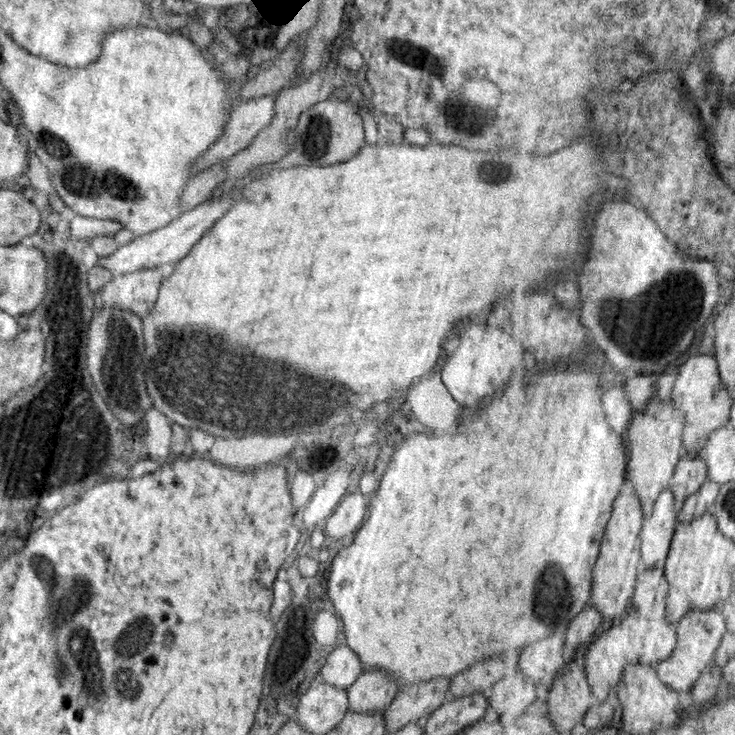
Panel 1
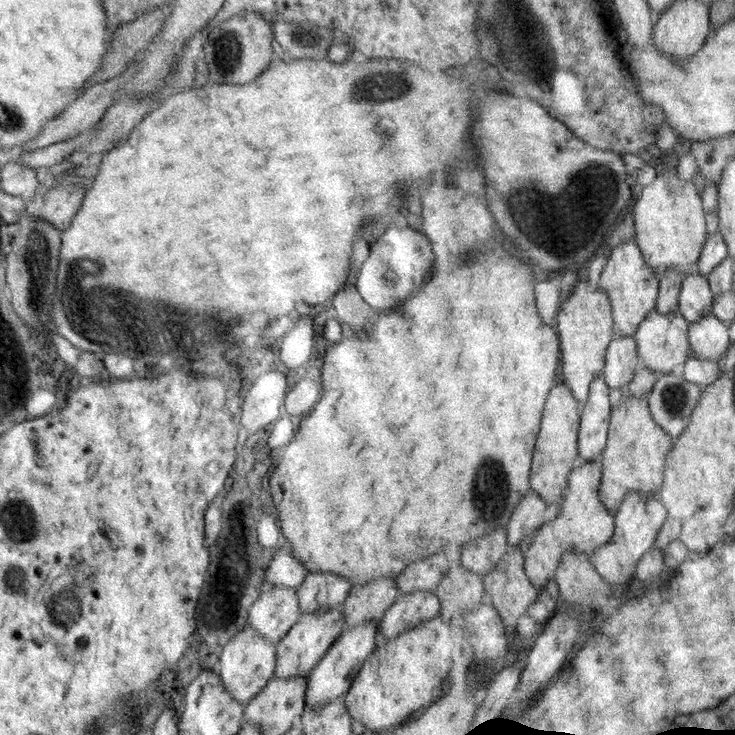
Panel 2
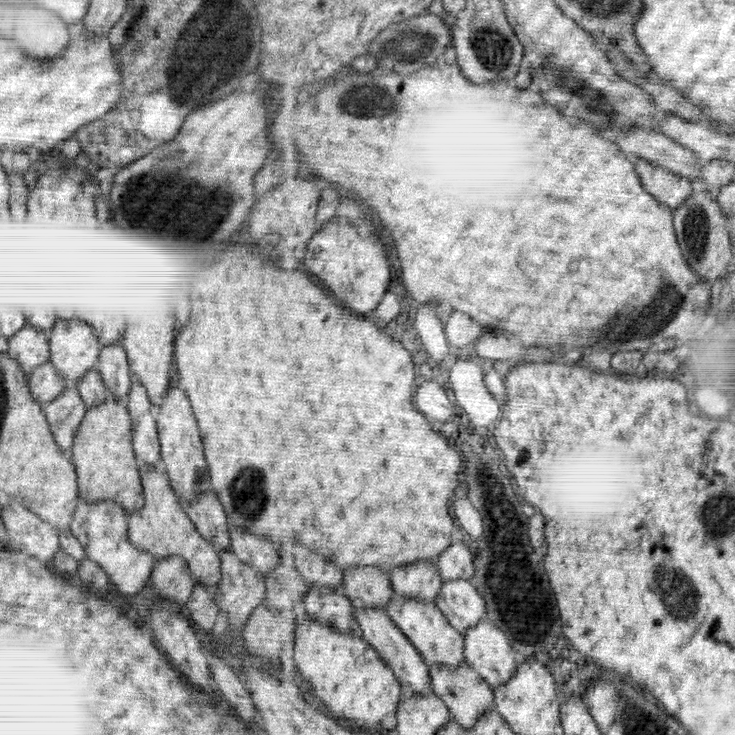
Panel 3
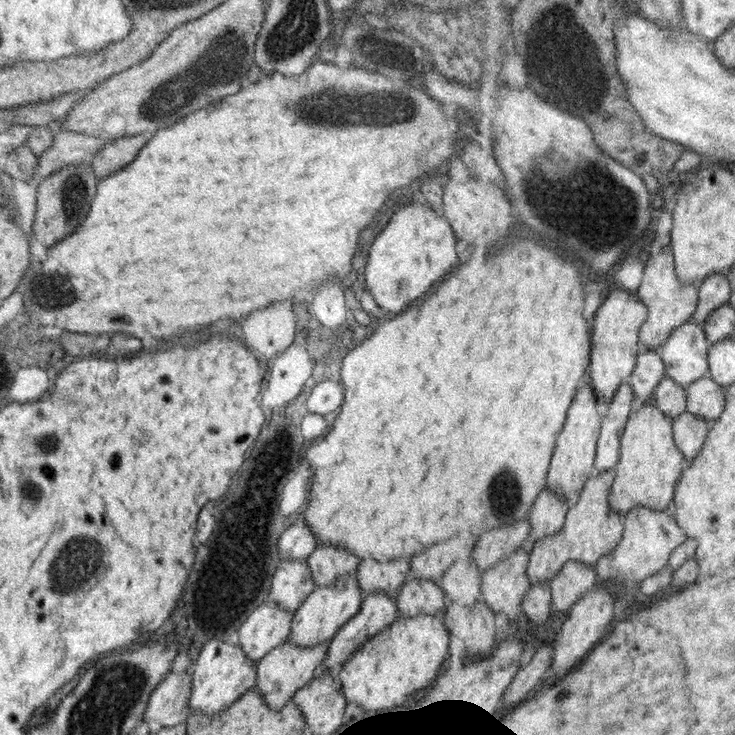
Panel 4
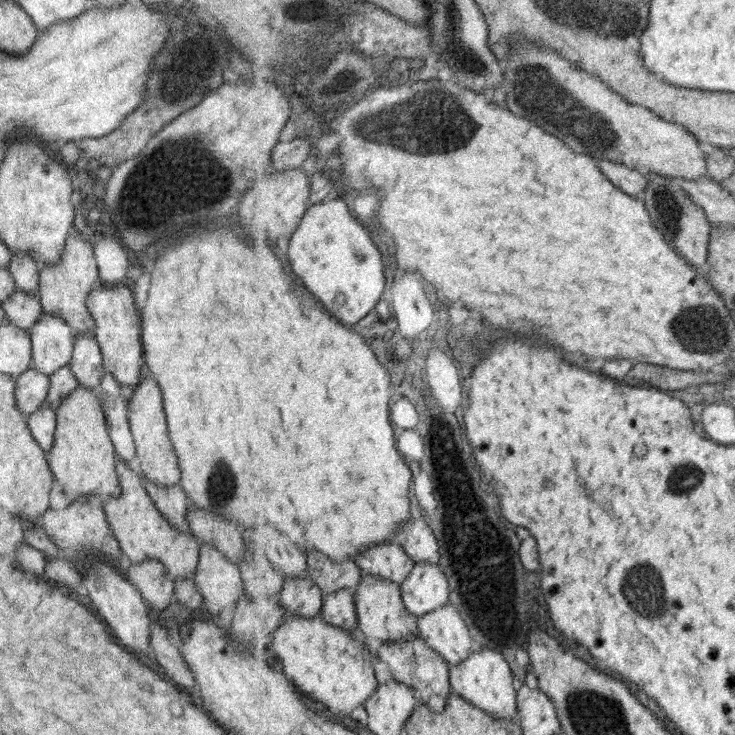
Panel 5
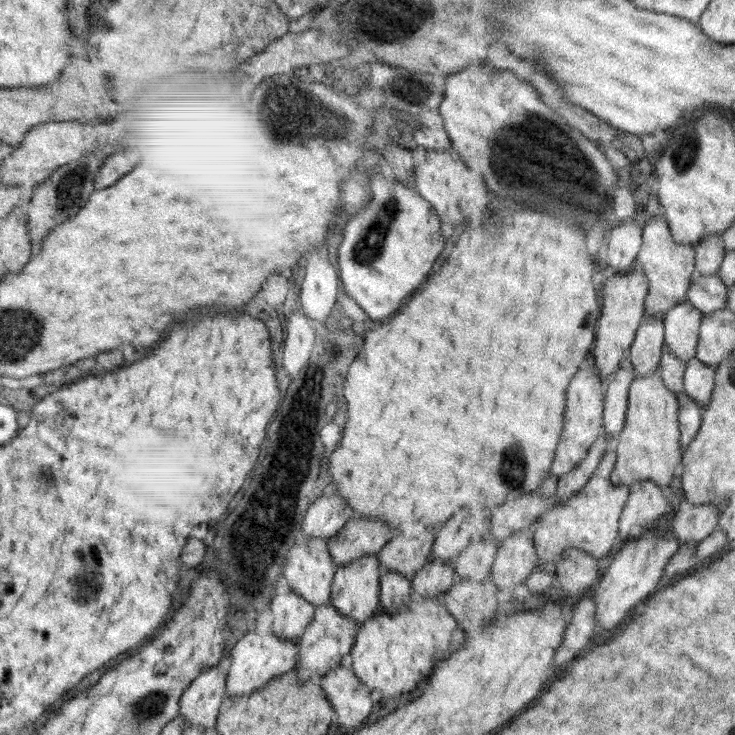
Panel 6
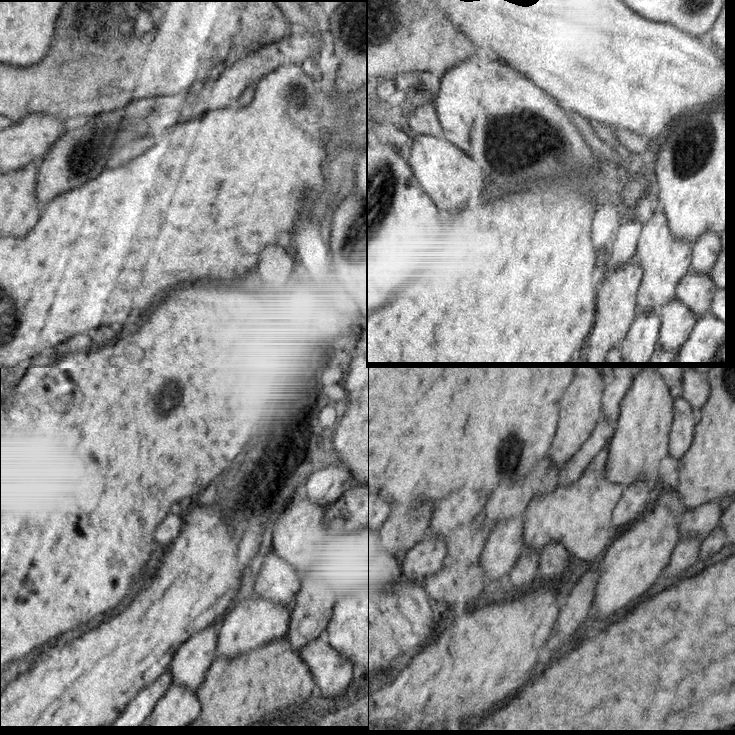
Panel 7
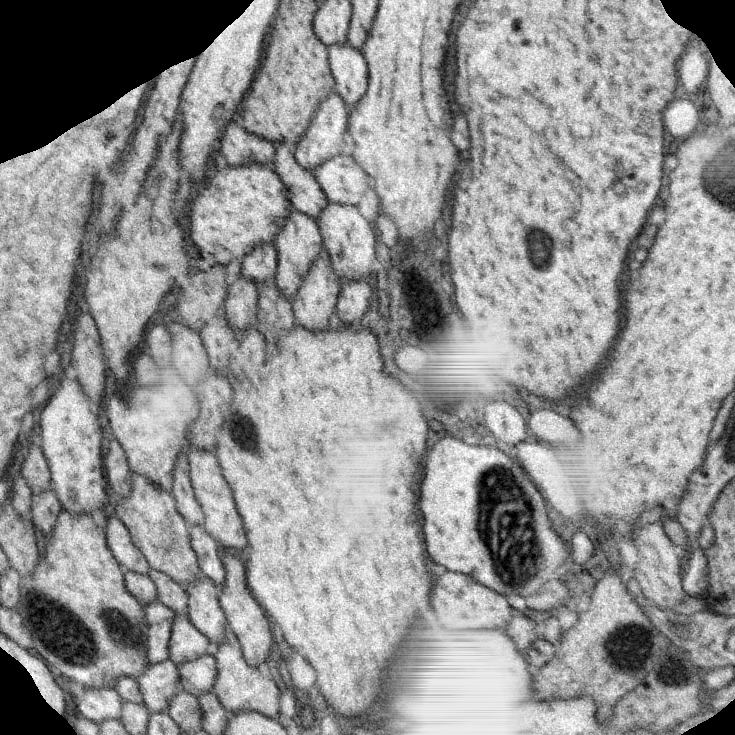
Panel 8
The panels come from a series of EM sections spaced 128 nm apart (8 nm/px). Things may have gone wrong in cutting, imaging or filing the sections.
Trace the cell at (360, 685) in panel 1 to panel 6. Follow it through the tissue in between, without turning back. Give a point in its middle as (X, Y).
(362, 535)

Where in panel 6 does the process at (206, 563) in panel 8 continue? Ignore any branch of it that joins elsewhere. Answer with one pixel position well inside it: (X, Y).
(620, 392)

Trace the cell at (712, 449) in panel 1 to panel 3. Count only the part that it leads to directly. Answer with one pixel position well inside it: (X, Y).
(70, 348)

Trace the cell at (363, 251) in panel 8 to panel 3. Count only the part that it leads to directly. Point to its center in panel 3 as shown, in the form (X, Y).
(459, 603)

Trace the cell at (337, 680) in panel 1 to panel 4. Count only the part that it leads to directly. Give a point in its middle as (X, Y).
(298, 541)

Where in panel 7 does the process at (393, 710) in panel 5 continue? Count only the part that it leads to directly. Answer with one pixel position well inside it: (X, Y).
(334, 673)

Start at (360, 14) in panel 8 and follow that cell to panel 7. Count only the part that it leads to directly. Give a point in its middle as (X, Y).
(137, 712)

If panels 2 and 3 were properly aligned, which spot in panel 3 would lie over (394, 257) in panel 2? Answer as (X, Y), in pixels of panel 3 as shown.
(336, 270)

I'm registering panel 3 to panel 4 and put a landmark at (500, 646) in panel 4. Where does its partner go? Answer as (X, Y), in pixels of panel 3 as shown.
(244, 633)

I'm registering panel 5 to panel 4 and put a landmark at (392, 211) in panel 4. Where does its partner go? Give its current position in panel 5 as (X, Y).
(349, 229)

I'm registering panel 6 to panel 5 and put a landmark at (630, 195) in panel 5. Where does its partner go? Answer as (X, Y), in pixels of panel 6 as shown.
(104, 195)

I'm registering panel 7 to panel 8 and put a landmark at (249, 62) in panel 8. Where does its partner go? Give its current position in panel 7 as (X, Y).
(271, 713)

